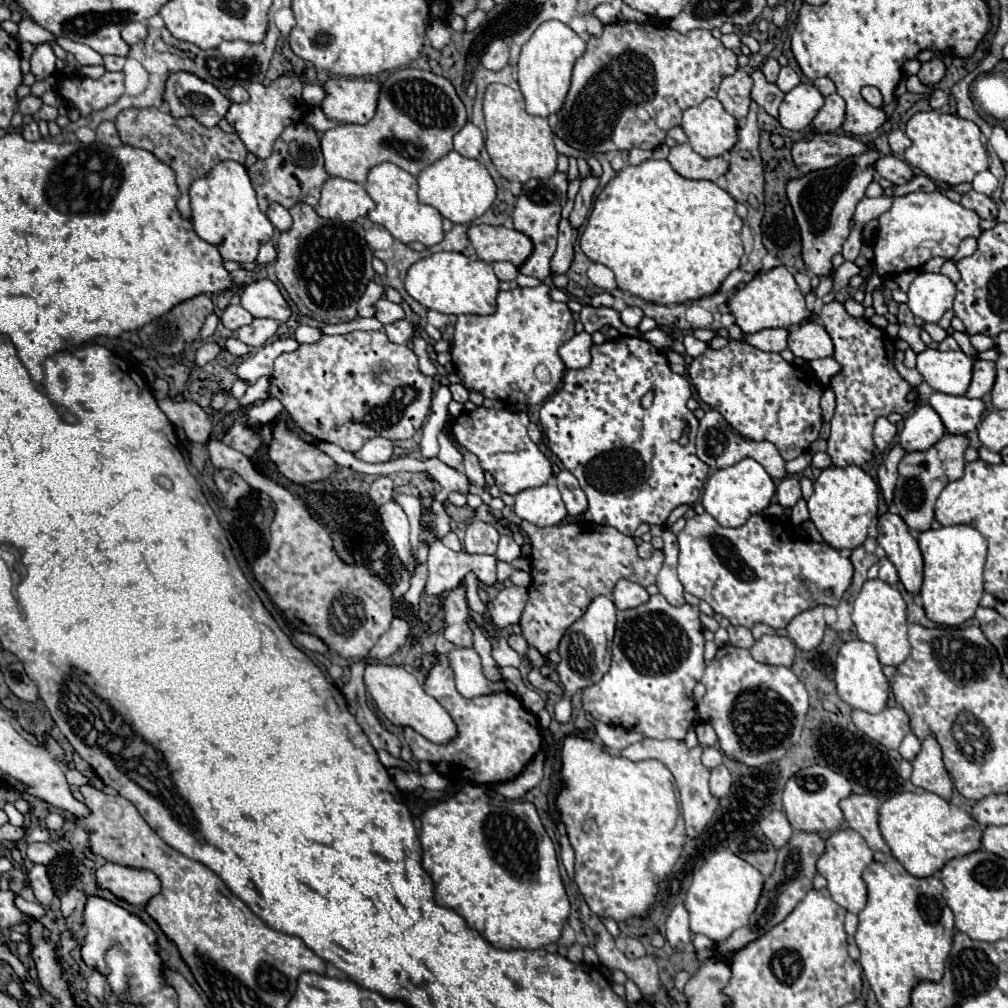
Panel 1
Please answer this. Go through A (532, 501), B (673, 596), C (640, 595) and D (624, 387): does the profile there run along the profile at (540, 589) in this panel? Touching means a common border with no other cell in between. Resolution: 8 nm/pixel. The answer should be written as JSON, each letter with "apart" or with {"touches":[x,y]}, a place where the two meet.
{"A":{"touches":[543,526]},"B":{"touches":[660,567]},"C":{"touches":[628,580]},"D":{"touches":[607,525]}}

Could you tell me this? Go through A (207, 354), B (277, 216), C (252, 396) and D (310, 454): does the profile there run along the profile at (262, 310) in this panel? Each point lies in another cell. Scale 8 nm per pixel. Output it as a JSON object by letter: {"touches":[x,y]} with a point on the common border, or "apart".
{"A":"apart","B":"apart","C":"apart","D":"apart"}

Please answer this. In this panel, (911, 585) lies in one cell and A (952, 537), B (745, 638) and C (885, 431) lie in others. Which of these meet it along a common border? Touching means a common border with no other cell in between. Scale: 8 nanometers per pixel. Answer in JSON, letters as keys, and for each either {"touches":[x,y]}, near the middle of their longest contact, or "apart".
{"A":{"touches":[923,562]},"B":"apart","C":"apart"}

